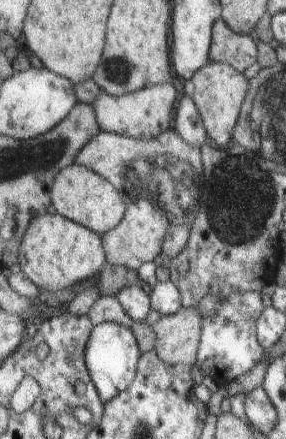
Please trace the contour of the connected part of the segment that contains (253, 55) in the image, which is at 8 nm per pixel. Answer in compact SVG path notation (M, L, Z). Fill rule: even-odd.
M225 19L216 24L214 40L212 56L215 62L229 62L241 72L259 62L259 42L251 34L237 33Z

